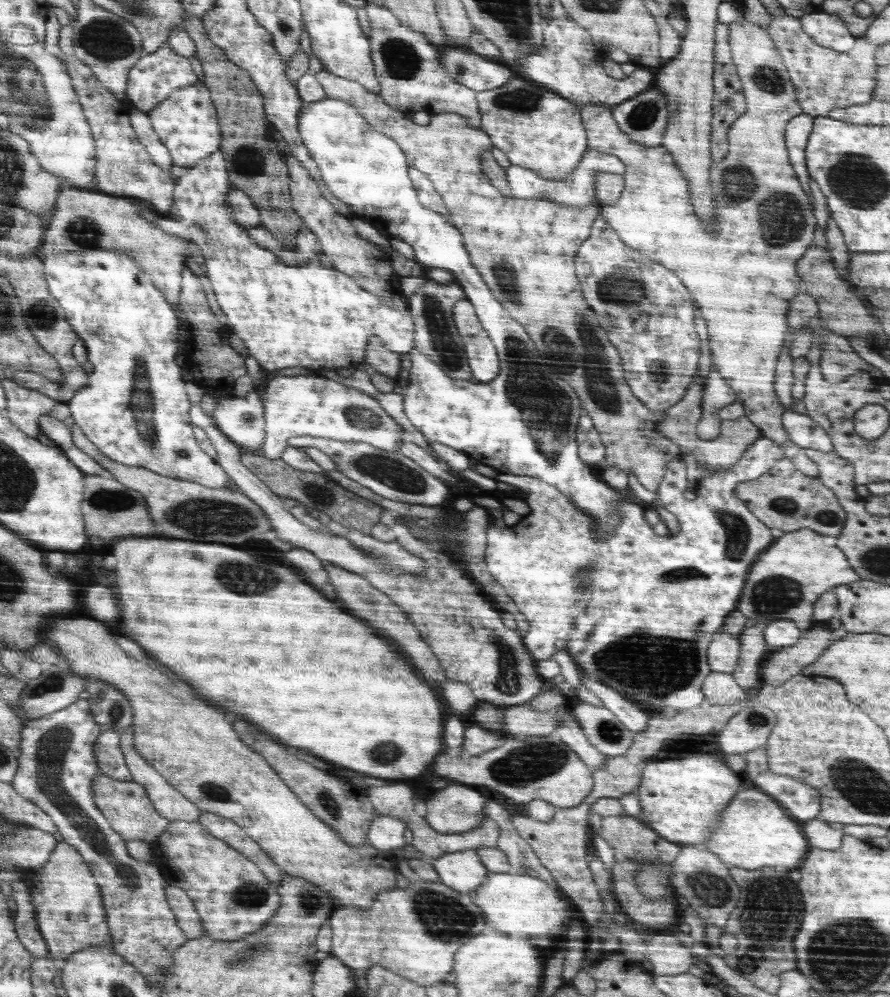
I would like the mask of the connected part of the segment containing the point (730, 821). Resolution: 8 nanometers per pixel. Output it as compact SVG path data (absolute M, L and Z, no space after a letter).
M751 784L750 788L747 785L740 794L736 794L734 800L736 802L732 802L732 806L728 806L720 814L720 824L716 826L712 838L704 842L703 846L708 851L719 855L729 868L733 865L756 870L782 865L792 870L803 864L810 842L806 842L806 836L802 834L798 822L788 818L786 807L781 803L776 804L775 799L756 786L752 788Z

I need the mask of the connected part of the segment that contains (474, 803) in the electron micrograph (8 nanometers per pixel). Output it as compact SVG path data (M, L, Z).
M453 784L447 787L442 786L439 789L433 788L432 795L425 801L426 808L426 823L438 833L462 833L476 830L478 826L482 826L482 822L488 818L485 808L486 797L484 797L476 788L466 786L466 784Z

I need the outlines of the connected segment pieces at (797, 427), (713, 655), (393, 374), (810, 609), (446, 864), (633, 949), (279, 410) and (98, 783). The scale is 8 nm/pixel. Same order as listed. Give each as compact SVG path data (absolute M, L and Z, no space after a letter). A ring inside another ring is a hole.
M790 410L783 415L782 421L784 429L790 435L792 442L798 443L806 450L833 451L834 442L831 435L810 416L797 414Z
M722 632L716 635L707 648L711 672L731 673L739 664L738 654L742 654L742 650L735 636Z
M378 338L368 340L366 363L374 370L374 373L380 373L393 379L402 379L404 373L401 369L401 361L402 356L384 348Z
M800 528L796 532L788 532L776 539L766 550L764 550L751 566L752 574L747 575L746 586L744 586L744 598L740 598L739 612L744 614L748 624L754 625L757 622L768 624L774 620L792 620L798 624L799 629L807 631L814 624L815 602L835 586L847 585L860 580L854 567L851 566L849 559L843 550L835 544L824 546L824 540L820 533L810 528Z
M474 849L439 856L434 867L445 886L466 893L478 888L489 875Z
M618 926L612 928L612 934L620 938L621 953L628 959L640 962L648 960L655 977L681 975L688 972L688 968L694 964L694 956L688 952L688 948L668 934L640 938L634 928Z
M322 375L279 376L266 381L263 396L265 412L266 436L262 445L262 453L268 458L281 458L289 446L288 439L293 436L315 436L332 440L356 441L370 443L374 448L388 452L399 452L399 444L407 435L402 425L398 424L376 399L355 388L348 388Z
M100 775L95 778L95 799L104 815L116 831L120 832L127 841L144 841L156 844L160 837L171 826L170 818L162 816L143 784L134 780L128 782Z

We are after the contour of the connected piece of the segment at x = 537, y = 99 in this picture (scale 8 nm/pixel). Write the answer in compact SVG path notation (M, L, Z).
M519 73L513 75L507 84L500 88L479 92L478 103L482 114L480 128L490 136L496 148L507 154L512 165L535 170L538 174L543 174L544 178L562 179L579 165L583 160L583 154L587 152L587 134L580 118L582 108L563 95L556 94L543 84Z

